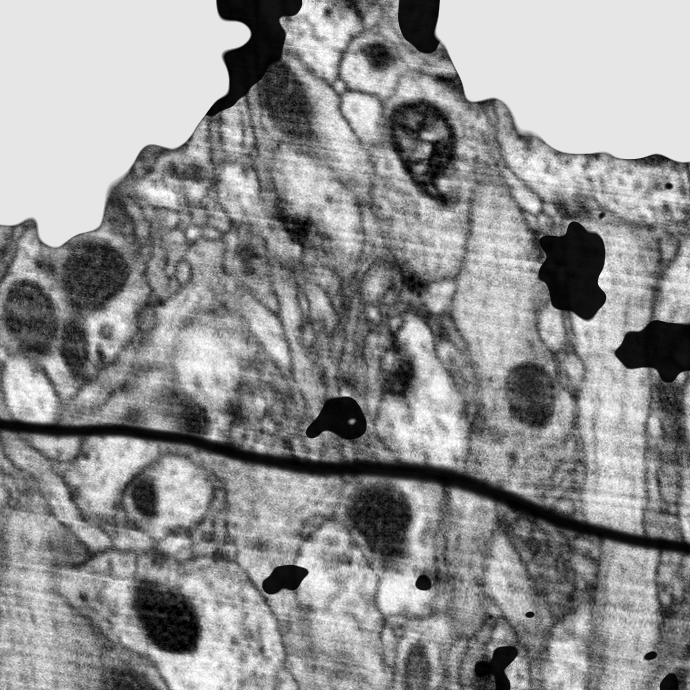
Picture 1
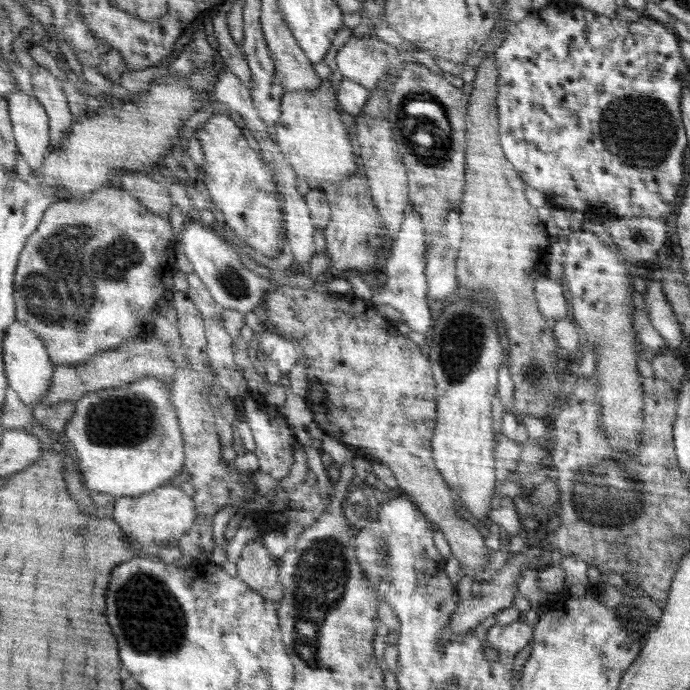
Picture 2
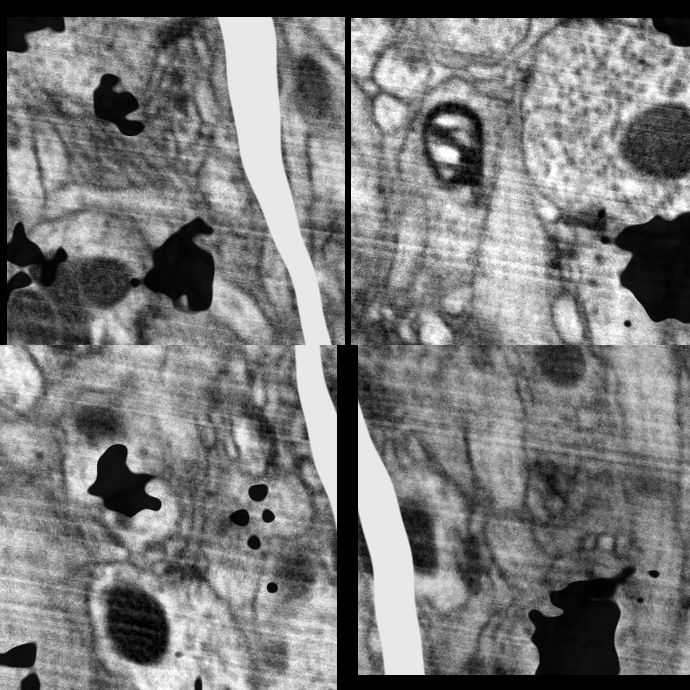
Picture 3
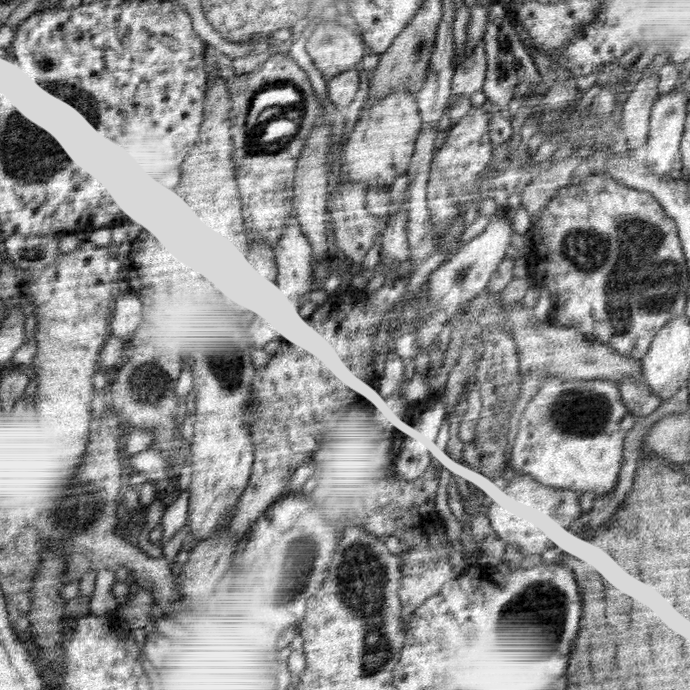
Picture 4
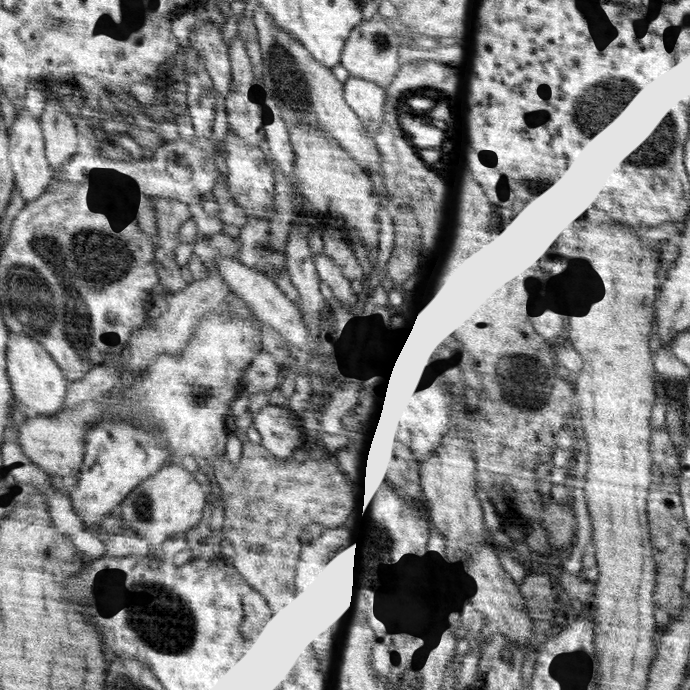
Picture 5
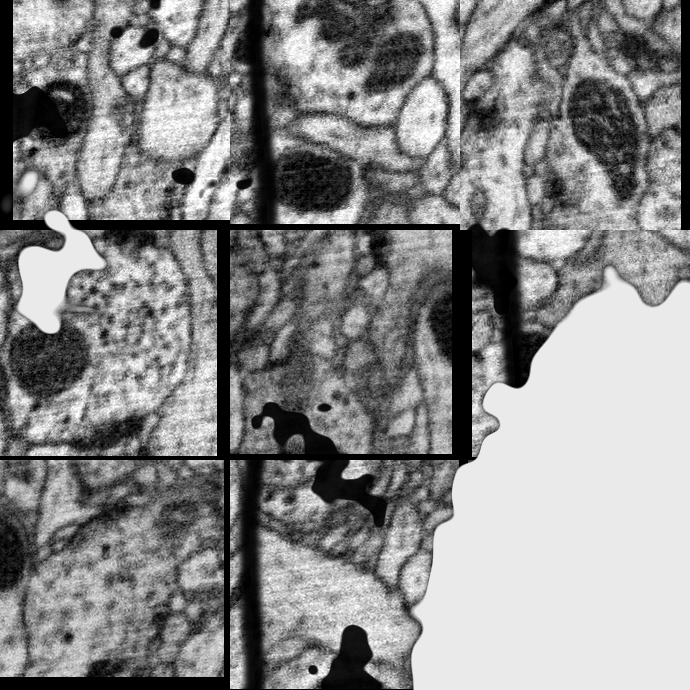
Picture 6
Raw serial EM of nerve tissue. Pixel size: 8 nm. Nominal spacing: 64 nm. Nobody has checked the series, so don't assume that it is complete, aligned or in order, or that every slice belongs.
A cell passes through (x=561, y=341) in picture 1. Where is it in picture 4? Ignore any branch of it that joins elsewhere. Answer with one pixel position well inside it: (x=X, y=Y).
(x=126, y=317)

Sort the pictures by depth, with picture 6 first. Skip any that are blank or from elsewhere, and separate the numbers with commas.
6, 2, 4, 3, 5, 1

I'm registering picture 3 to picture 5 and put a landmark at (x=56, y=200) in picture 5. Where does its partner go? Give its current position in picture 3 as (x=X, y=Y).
(x=55, y=229)

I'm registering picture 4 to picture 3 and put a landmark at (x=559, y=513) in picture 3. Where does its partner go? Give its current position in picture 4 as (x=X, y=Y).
(x=153, y=544)

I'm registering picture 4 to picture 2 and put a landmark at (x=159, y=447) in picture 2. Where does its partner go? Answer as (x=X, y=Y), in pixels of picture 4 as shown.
(x=535, y=440)

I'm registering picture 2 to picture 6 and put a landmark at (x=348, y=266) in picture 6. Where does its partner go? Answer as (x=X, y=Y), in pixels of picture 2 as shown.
(x=571, y=273)

